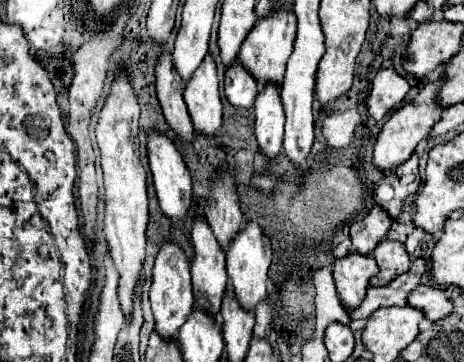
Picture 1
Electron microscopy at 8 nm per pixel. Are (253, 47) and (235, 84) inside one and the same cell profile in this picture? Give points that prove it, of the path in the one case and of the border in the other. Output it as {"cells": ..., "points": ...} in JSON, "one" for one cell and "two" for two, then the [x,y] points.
{"cells":"two","points":[[237,62],[240,62],[246,68],[246,71],[248,71],[248,73],[252,75],[253,80],[256,80],[257,84],[261,87]]}

